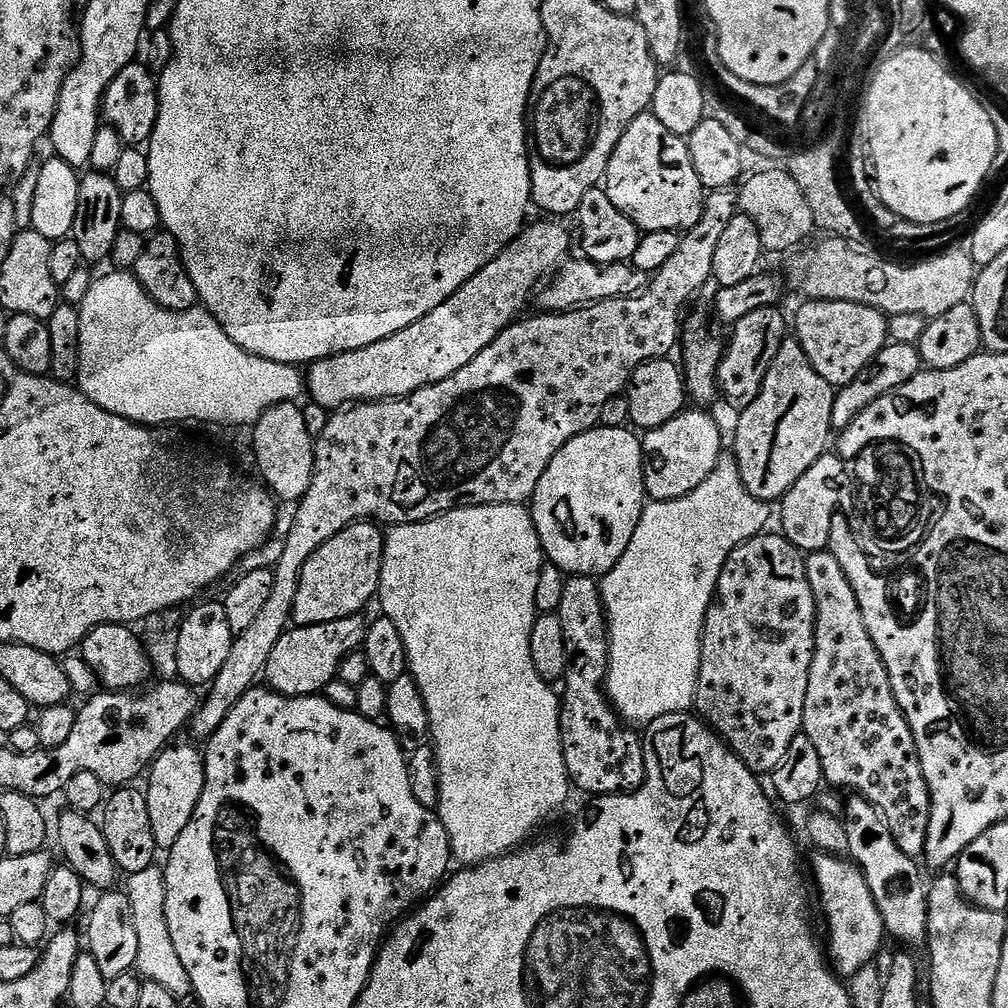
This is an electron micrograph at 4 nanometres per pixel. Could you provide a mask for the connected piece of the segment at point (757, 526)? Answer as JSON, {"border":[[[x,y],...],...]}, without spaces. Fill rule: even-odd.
{"border":[[[732,450],[721,451],[718,462],[714,470],[698,486],[698,490],[690,490],[688,496],[674,498],[673,500],[654,500],[644,505],[644,513],[638,522],[638,530],[634,530],[634,538],[630,538],[630,546],[626,546],[626,554],[618,558],[618,566],[610,570],[599,581],[600,597],[604,603],[604,613],[608,619],[608,674],[606,677],[606,691],[608,699],[612,701],[613,708],[620,714],[620,719],[632,726],[647,726],[652,724],[658,718],[666,714],[675,712],[689,711],[696,703],[696,683],[700,673],[700,659],[702,658],[702,630],[706,622],[708,607],[713,598],[716,597],[716,583],[722,574],[722,566],[726,566],[726,558],[738,546],[742,546],[747,540],[752,540],[765,531],[768,519],[773,519],[774,512],[770,509],[769,501],[754,498],[750,490],[742,482],[742,470],[738,470],[736,453]]]}

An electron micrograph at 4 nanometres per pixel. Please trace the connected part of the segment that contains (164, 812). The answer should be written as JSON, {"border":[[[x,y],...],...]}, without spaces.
{"border":[[[176,742],[165,748],[152,761],[146,776],[150,827],[154,830],[154,842],[160,850],[170,850],[174,842],[182,838],[182,830],[186,830],[186,826],[190,826],[194,818],[194,810],[202,798],[202,790],[206,782],[203,751],[191,743],[188,743],[189,745],[180,743]]]}

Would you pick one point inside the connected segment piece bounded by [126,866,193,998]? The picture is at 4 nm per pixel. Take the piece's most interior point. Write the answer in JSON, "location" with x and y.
{"location":[157,961]}

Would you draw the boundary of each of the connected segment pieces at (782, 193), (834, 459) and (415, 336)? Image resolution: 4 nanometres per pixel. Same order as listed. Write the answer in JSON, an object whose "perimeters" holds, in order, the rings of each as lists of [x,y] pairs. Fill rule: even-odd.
{"perimeters":[[[[786,170],[747,177],[738,188],[738,208],[743,215],[752,219],[754,226],[758,226],[758,234],[762,234],[762,246],[768,254],[791,253],[799,249],[805,243],[803,240],[816,228],[814,215],[810,212],[810,205],[801,187]]],[[[825,454],[818,458],[818,462],[814,462],[814,466],[810,466],[810,470],[806,470],[806,474],[802,474],[802,478],[798,478],[798,482],[794,482],[794,486],[790,486],[790,490],[784,495],[784,499],[779,501],[778,520],[780,516],[780,524],[784,527],[781,528],[782,534],[799,552],[805,554],[823,552],[833,543],[832,523],[842,503],[840,483],[842,483],[843,480],[845,483],[846,465],[844,461],[840,459],[839,455]]],[[[544,218],[541,224],[529,223],[524,231],[505,246],[492,260],[474,274],[462,287],[438,310],[430,310],[426,318],[414,322],[414,326],[406,326],[406,330],[398,330],[390,338],[382,342],[374,342],[362,350],[343,352],[330,358],[322,358],[307,365],[306,368],[306,392],[311,403],[321,404],[329,410],[343,410],[349,406],[355,406],[361,402],[375,402],[377,400],[399,400],[402,396],[408,396],[412,392],[422,390],[431,384],[442,382],[450,378],[450,374],[458,374],[462,366],[474,362],[498,334],[502,334],[505,328],[521,315],[520,312],[528,304],[528,299],[533,299],[534,293],[551,277],[560,271],[565,260],[569,259],[568,247],[573,247],[574,240],[568,237],[568,232],[563,228],[563,223],[552,218]]]]}

